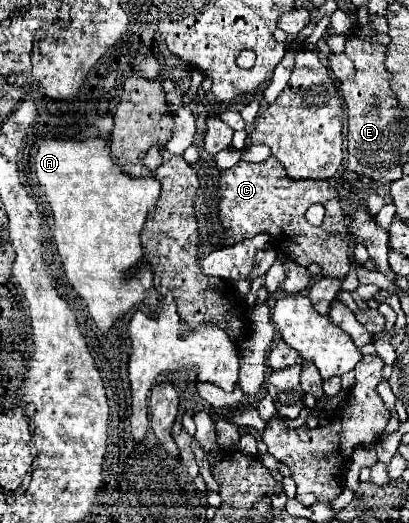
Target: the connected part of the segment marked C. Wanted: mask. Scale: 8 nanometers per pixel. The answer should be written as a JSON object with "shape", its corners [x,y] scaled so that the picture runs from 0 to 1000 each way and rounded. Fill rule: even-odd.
{"shape":[[[670,300],[641,312],[582,308],[572,319],[543,331],[538,419],[553,438],[557,465],[577,465],[621,453],[636,442],[655,442],[665,461],[685,468],[675,476],[704,480],[733,507],[778,503],[792,518],[792,530],[844,532],[856,518],[851,446],[826,369],[797,346],[714,346]],[[768,388],[787,388],[797,400],[797,419],[782,434],[768,434],[743,419],[748,400]]]}

